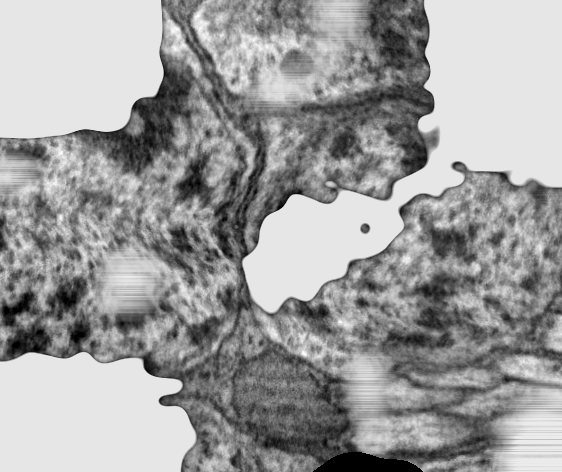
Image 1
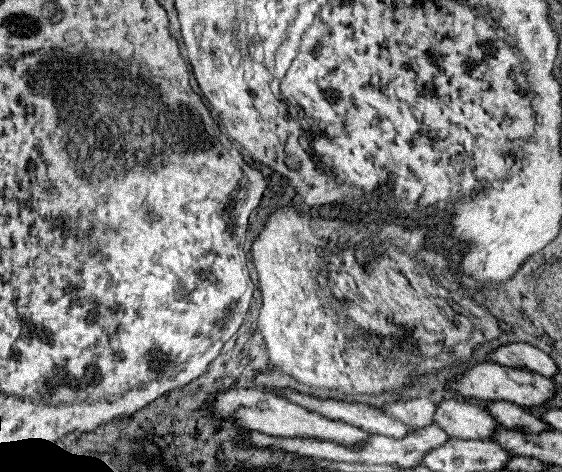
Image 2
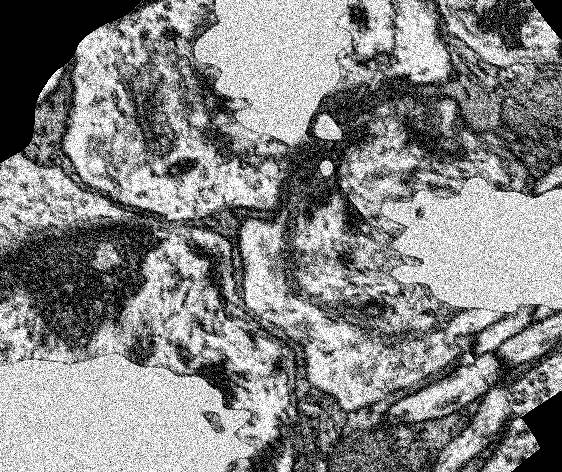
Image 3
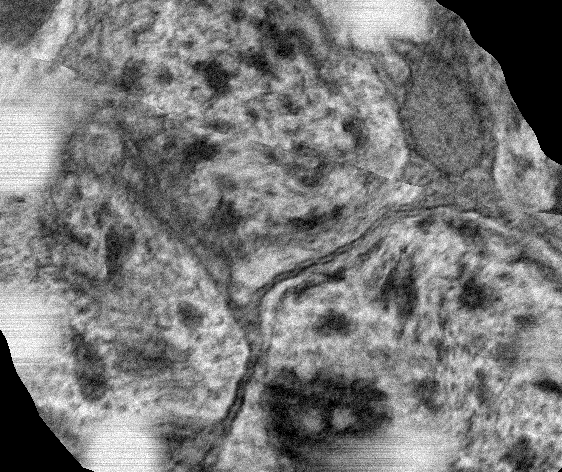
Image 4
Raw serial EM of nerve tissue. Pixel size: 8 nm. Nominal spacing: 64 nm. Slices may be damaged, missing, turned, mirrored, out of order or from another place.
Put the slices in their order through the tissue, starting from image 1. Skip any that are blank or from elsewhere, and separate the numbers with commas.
1, 4, 3, 2

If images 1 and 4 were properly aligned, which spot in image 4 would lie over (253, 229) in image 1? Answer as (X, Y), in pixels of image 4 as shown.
(345, 234)

